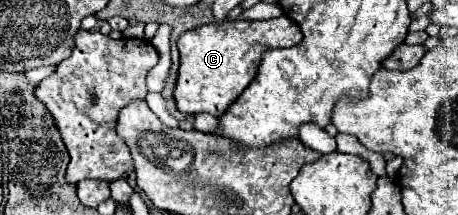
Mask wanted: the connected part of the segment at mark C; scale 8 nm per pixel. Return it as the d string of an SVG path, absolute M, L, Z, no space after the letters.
M287 16L253 22L249 20L233 20L219 24L205 24L193 30L187 30L179 36L177 48L181 54L181 66L175 84L175 104L177 110L193 116L193 114L211 114L215 118L223 116L227 108L243 94L243 90L251 84L257 74L261 54L269 48L289 48L303 40L301 28Z

